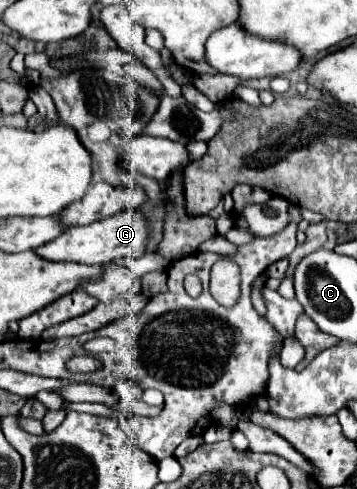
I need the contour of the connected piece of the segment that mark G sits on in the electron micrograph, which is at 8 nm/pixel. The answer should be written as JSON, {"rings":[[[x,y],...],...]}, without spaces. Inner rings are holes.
{"rings":[[[124,210],[110,218],[92,222],[88,226],[66,228],[58,238],[46,242],[44,246],[38,246],[34,252],[40,258],[50,262],[76,262],[76,264],[96,266],[96,264],[106,264],[124,256],[140,258],[144,254],[146,240],[148,240],[148,228],[146,228],[144,216],[138,210]]]}

